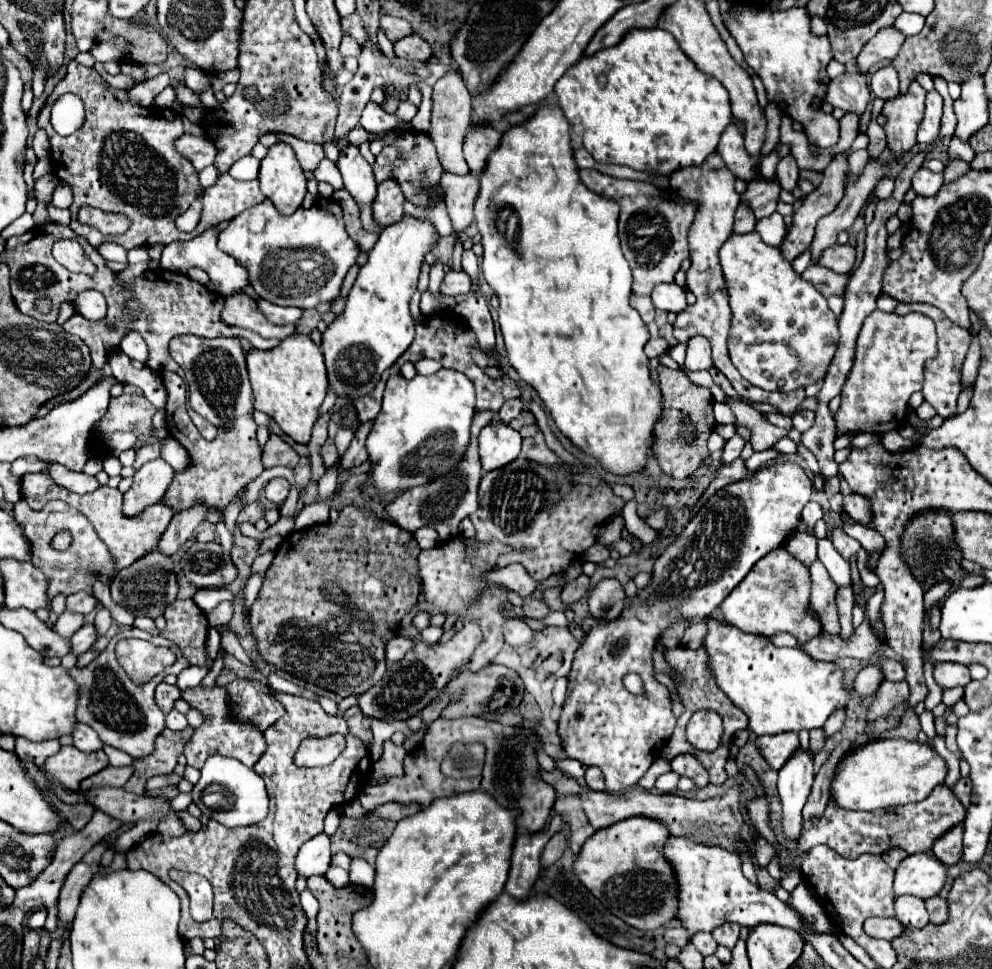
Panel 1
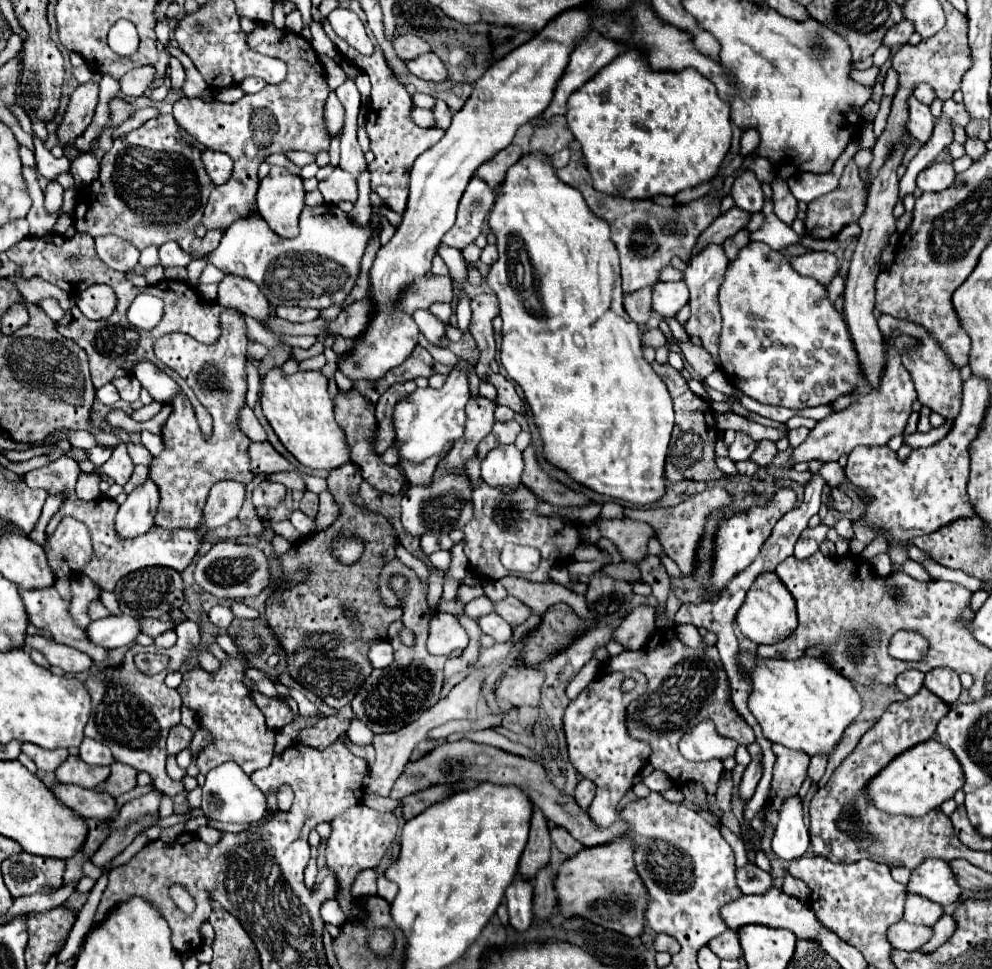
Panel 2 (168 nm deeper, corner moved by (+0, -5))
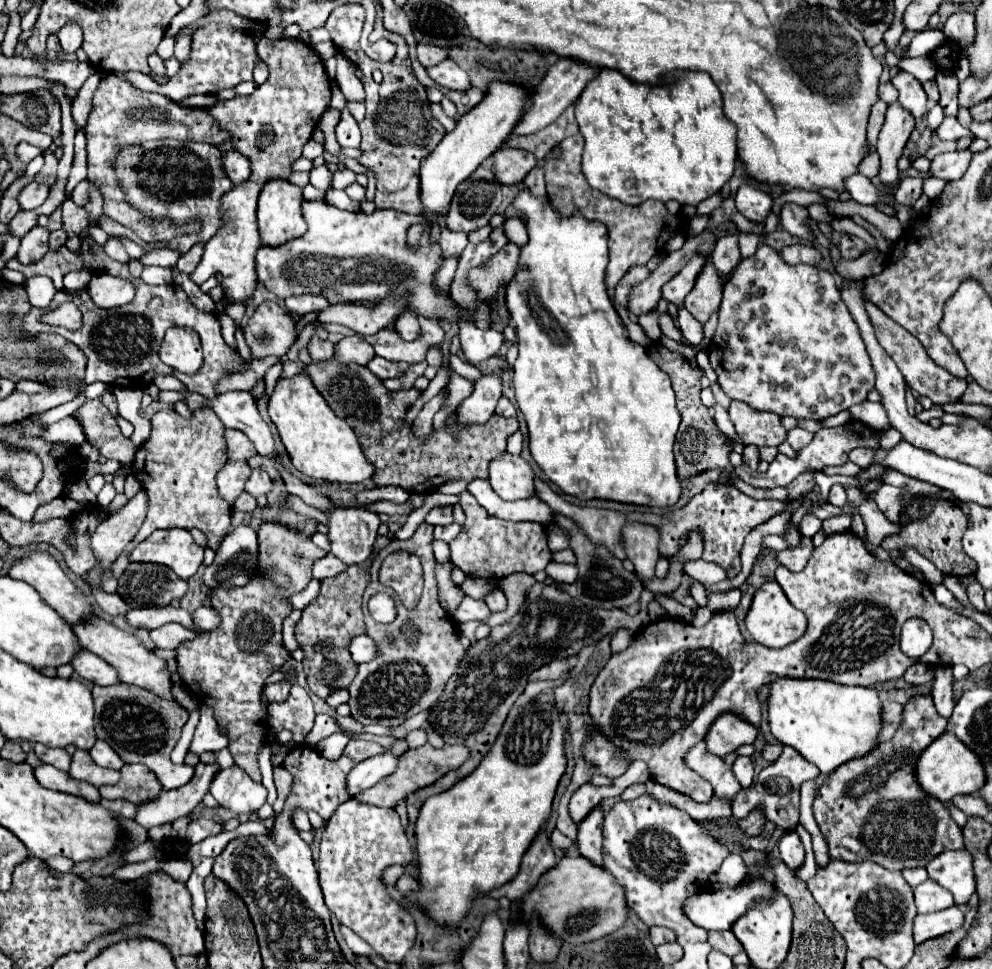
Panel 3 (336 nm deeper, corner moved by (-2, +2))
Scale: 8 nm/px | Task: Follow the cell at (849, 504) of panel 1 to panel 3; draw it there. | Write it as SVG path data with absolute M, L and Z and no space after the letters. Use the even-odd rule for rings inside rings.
M836 484L836 486L830 488L830 498L828 498L828 502L834 504L834 506L844 506L844 502L846 502L846 492L844 492L844 488L842 488L840 484Z

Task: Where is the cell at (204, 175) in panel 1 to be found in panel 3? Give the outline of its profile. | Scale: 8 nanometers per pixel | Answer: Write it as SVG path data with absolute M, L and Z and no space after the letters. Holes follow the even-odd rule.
M200 242L200 244L194 245L188 253L184 254L176 264L179 271L191 274L202 258L204 246L205 244Z

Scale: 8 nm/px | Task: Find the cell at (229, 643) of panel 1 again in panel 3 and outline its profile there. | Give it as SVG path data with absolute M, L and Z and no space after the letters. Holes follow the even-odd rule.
M318 714L318 716L316 716L316 724L314 724L312 732L306 736L304 744L310 746L310 748L314 748L320 740L328 738L328 736L334 734L334 732L340 732L340 728L338 728L338 724L334 722L334 718L332 718L332 716L326 716L326 714Z

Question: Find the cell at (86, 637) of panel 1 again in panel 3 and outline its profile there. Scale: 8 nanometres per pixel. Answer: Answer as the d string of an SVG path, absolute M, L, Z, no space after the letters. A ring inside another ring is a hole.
M174 606L138 608L138 610L130 610L126 614L126 618L132 628L146 628L146 630L154 630L154 628L160 628L170 622L182 624L184 628L188 628L188 624L192 624L190 612L184 608L174 608Z

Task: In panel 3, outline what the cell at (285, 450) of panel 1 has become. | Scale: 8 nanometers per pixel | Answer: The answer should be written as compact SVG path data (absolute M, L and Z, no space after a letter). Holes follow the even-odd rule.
M226 428L226 448L228 448L228 460L250 460L256 456L256 450L252 442L246 438L244 432L240 430L230 430Z

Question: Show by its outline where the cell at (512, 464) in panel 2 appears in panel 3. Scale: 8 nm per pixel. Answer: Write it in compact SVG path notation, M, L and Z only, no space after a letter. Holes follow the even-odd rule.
M504 452L490 464L490 484L508 502L534 496L534 472L526 460Z

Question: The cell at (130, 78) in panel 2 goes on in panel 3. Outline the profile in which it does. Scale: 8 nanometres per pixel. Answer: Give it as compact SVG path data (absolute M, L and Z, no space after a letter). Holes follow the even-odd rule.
M198 28L192 36L190 58L180 64L180 70L176 72L174 78L159 84L152 76L140 72L126 72L120 76L144 92L160 93L172 98L174 102L180 102L194 94L218 94L224 88L234 88L244 80L252 80L254 62L256 62L256 44L248 32L236 28L216 28L216 30Z

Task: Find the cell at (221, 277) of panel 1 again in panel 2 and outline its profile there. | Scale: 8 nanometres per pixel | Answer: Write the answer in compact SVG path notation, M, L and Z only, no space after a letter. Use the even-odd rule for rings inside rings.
M226 275L218 283L218 303L238 309L258 321L264 321L270 313L270 303L260 293L258 285L238 275Z

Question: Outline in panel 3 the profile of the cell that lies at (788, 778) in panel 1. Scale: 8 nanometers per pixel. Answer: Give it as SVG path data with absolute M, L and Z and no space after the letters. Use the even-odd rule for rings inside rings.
M786 832L780 840L780 858L794 874L804 866L804 846L796 832Z

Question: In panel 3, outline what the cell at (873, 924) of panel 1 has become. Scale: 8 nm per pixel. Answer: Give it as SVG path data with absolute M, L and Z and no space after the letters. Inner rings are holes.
M956 906L932 914L918 914L914 920L914 940L916 944L920 944L930 938L954 932L956 928L962 926L964 926L964 914Z

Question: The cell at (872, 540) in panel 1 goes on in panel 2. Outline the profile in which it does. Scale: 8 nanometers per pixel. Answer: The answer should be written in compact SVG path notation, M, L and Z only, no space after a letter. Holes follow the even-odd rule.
M886 553L876 555L874 561L872 561L872 567L874 567L874 571L876 571L880 577L886 577L886 575L890 573L890 557L888 557Z

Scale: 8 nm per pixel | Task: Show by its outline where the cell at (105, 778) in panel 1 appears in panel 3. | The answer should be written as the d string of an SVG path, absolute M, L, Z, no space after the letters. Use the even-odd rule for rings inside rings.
M126 764L120 770L122 778L114 786L102 786L100 794L108 800L128 800L132 804L142 804L148 800L156 800L162 790L162 784L156 780L154 772L144 764Z

